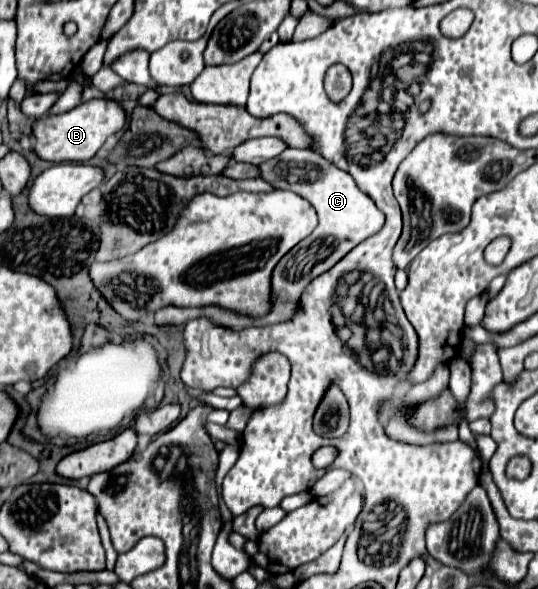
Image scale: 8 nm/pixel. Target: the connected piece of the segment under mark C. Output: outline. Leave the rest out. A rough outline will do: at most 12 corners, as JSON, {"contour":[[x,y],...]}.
{"contour":[[288,148],[260,164],[296,192],[318,226],[286,252],[260,326],[288,320],[302,290],[360,242],[384,214],[316,150]]}

